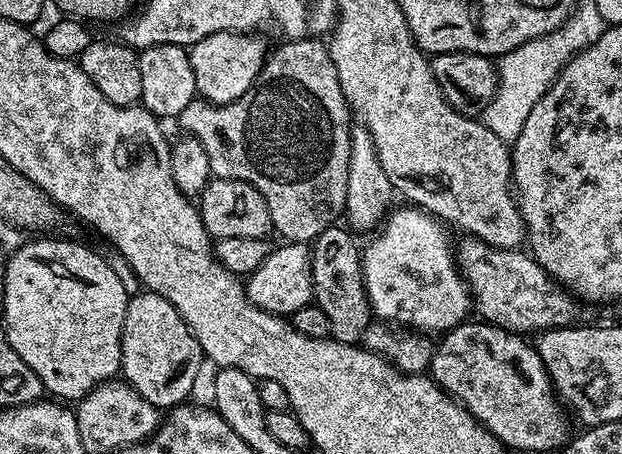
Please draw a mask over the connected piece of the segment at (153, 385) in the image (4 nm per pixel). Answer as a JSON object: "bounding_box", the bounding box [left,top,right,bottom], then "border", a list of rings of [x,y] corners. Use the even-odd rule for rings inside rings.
{"bounding_box":[121,291,203,411],"border":[[[148,291],[130,296],[121,332],[121,373],[127,384],[139,391],[139,395],[143,395],[147,403],[151,403],[156,409],[168,411],[188,402],[189,392],[196,387],[197,376],[201,373],[201,361],[203,362],[203,354],[195,335],[191,335],[187,323],[183,323],[179,311],[175,311],[175,307],[167,303],[167,299]]]}

